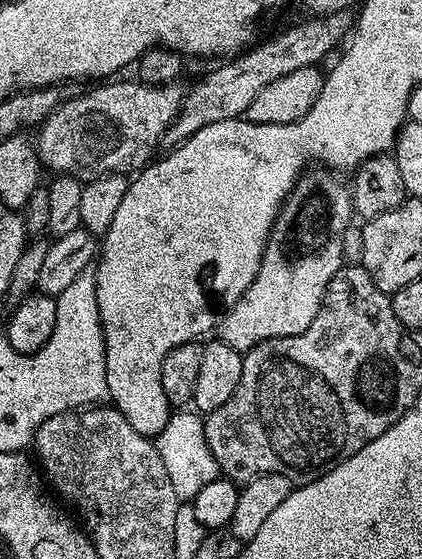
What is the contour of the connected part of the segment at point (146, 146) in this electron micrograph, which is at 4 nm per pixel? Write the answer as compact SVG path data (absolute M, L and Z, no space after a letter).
M134 78L117 80L99 83L91 87L94 88L91 92L79 91L77 96L65 100L48 119L42 121L36 132L36 147L43 169L51 168L51 173L75 176L77 180L89 182L111 174L133 173L155 159L166 128L178 117L178 111L182 108L183 89L178 89L177 83L157 88Z

